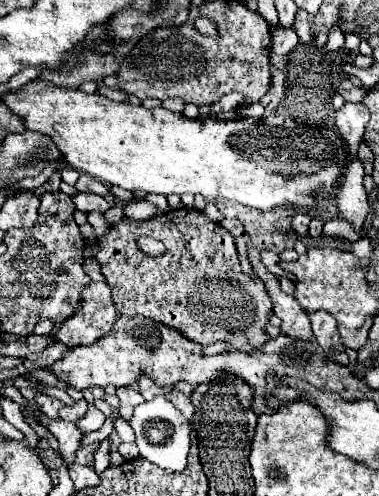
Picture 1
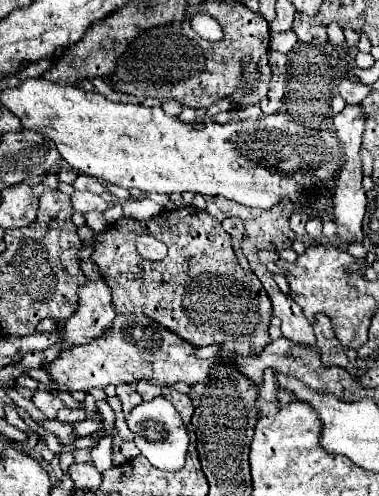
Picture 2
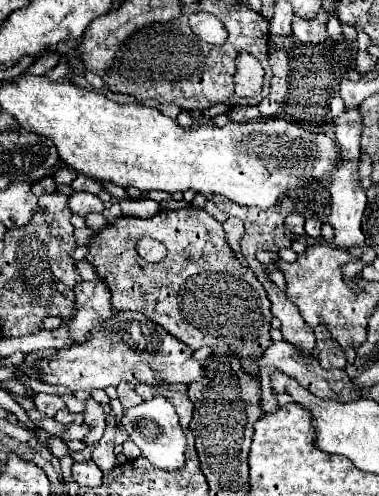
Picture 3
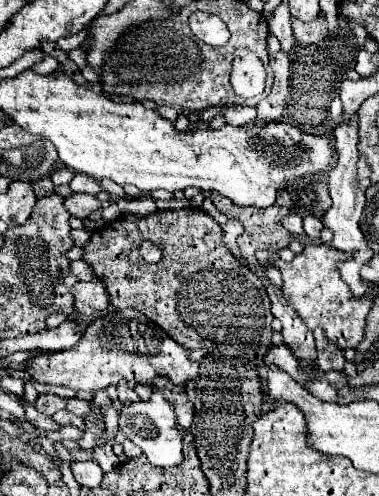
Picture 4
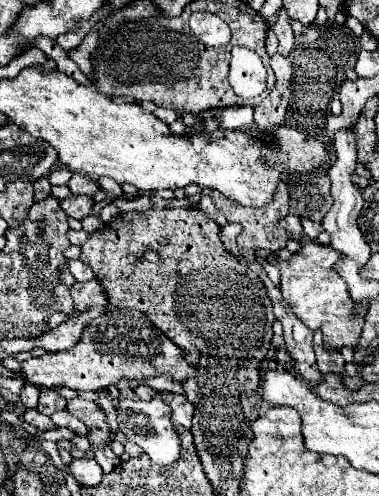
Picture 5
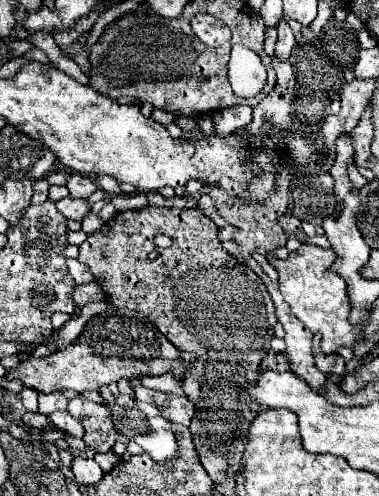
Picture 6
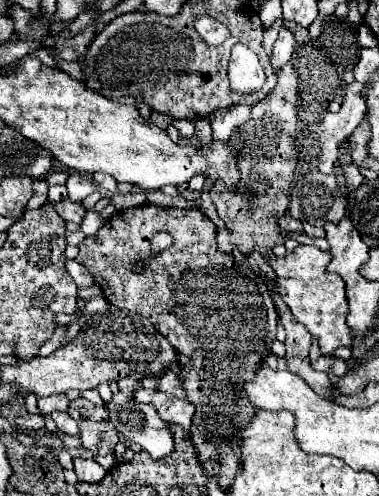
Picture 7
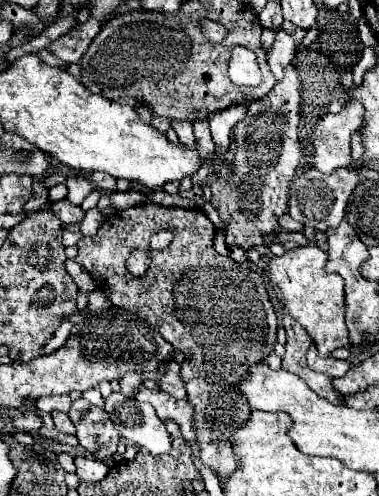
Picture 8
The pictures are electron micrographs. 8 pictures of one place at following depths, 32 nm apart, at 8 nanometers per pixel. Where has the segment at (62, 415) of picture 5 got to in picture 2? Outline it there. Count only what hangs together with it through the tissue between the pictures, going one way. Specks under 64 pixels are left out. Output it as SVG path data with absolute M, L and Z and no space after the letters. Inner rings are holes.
M84 402L80 404L80 408L62 408L58 412L58 420L62 420L62 422L78 422L78 420L84 420L84 418L86 418Z

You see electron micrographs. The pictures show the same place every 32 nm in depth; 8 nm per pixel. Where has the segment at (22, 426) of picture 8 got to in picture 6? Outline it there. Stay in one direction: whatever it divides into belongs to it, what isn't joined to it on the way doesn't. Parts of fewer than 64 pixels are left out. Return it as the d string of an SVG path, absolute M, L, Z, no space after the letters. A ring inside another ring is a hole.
M26 412L22 416L22 422L26 426L34 426L34 428L40 428L40 430L46 430L48 424L50 424L50 420L44 414L40 414L40 412Z

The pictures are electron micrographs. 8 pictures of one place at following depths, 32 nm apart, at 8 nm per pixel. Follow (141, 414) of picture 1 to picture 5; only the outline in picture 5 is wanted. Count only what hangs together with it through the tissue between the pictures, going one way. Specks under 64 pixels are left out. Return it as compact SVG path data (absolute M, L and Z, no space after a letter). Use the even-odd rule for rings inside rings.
M154 396L152 400L148 402L142 402L142 400L120 400L120 406L118 406L118 426L120 430L124 432L124 436L138 444L144 454L150 456L152 464L158 464L158 466L170 466L174 462L180 460L180 434L176 432L174 428L174 422L172 422L172 410L168 408L168 404L164 404L160 400L160 396Z

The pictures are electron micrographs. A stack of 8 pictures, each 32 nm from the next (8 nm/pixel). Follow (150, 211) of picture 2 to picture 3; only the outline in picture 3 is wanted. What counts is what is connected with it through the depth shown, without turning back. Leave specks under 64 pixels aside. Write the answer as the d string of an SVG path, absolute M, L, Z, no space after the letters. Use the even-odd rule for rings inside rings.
M126 198L120 202L120 208L124 216L132 216L132 218L152 218L160 212L160 204L150 198L142 198L142 200Z

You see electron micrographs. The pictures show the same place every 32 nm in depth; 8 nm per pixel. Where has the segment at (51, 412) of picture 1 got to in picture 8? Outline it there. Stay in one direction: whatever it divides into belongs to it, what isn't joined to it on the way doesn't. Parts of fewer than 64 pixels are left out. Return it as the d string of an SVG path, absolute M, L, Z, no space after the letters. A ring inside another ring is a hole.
M48 396L48 398L40 398L36 400L36 406L40 412L54 412L54 410L60 410L60 412L68 412L70 410L70 398L68 396Z

